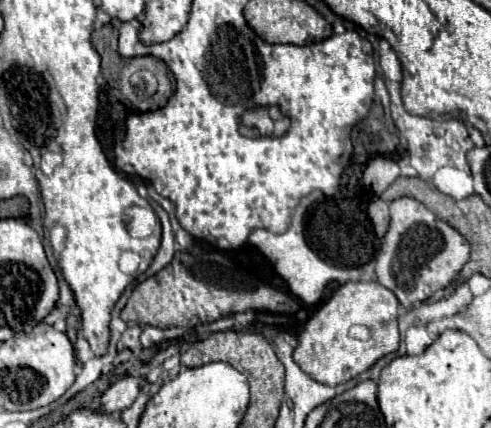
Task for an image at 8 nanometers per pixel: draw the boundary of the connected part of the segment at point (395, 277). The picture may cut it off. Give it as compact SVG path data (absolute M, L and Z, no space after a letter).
M400 197L390 203L390 229L382 239L376 259L378 283L388 287L404 307L426 301L438 289L444 289L470 257L468 241L454 229L436 219L436 215L412 197Z

